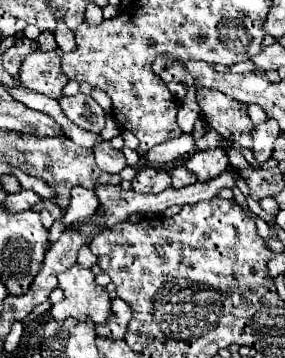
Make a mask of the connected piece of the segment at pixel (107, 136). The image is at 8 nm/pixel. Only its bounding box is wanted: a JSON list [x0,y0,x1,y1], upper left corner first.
[100,116,121,140]

